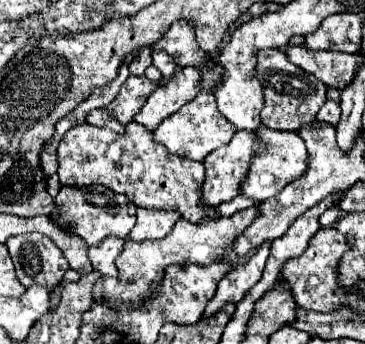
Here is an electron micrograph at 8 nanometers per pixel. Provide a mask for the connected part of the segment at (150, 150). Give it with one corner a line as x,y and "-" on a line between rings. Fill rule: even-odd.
87,122
73,126
59,142
57,164
57,176
63,186
81,188
101,184
113,192
125,194
139,208
177,210
193,224
221,218
217,208
201,206
201,182
205,180
203,164
169,154
165,146
153,142
153,132
137,122
129,122
125,134
113,134
113,130
89,126

